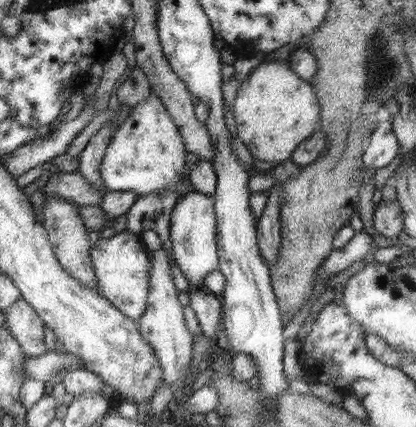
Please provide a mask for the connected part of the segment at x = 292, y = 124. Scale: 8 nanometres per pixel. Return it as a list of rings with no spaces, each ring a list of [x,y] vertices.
[[[262,61],[252,69],[239,85],[231,112],[240,140],[256,160],[277,166],[291,160],[292,152],[318,129],[320,106],[316,93],[287,61]]]

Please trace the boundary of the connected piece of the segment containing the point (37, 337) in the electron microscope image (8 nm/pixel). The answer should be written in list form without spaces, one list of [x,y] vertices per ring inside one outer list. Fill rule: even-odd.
[[[22,298],[5,313],[5,324],[16,340],[19,340],[26,356],[38,358],[48,352],[43,321]]]

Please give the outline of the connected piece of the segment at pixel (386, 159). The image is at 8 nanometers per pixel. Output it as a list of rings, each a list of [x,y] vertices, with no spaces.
[[[390,122],[380,124],[378,128],[376,126],[369,139],[370,144],[363,154],[363,166],[367,169],[378,170],[384,168],[398,156],[400,146],[394,131],[392,132]]]

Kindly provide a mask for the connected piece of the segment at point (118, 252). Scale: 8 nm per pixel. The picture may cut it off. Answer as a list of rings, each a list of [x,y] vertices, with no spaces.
[[[124,230],[112,238],[100,238],[92,246],[90,258],[97,275],[101,295],[120,312],[137,322],[147,311],[149,281],[151,280],[151,254],[140,236]]]

